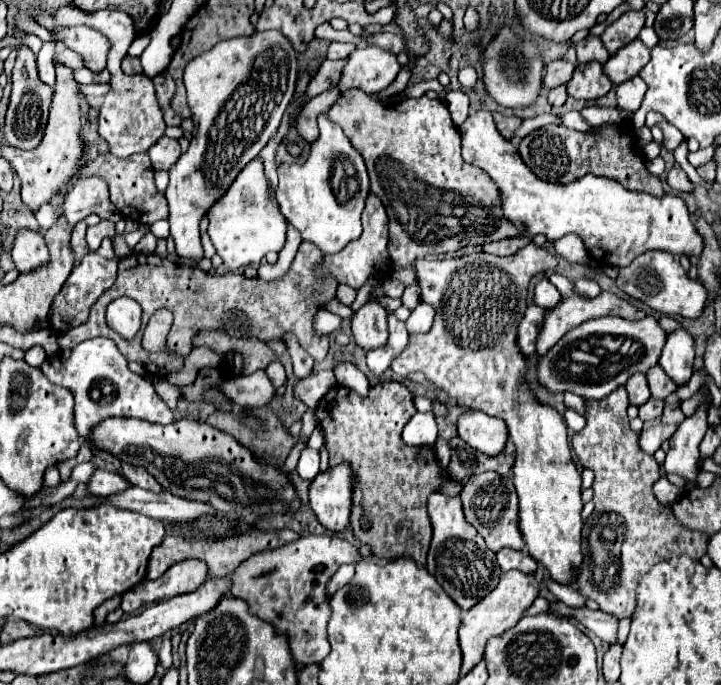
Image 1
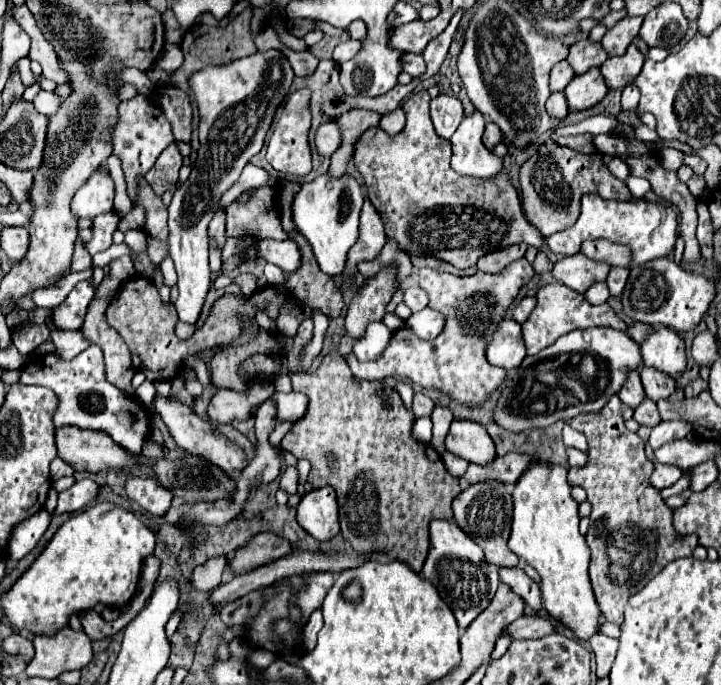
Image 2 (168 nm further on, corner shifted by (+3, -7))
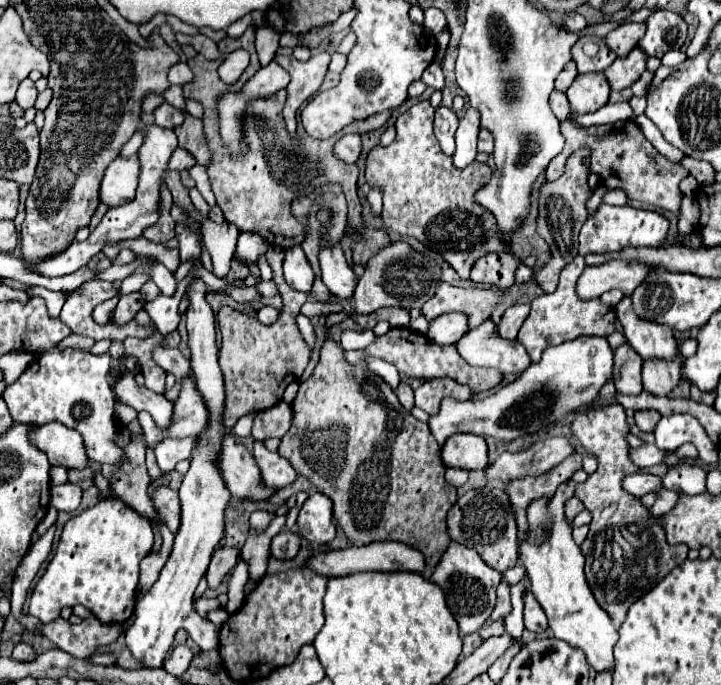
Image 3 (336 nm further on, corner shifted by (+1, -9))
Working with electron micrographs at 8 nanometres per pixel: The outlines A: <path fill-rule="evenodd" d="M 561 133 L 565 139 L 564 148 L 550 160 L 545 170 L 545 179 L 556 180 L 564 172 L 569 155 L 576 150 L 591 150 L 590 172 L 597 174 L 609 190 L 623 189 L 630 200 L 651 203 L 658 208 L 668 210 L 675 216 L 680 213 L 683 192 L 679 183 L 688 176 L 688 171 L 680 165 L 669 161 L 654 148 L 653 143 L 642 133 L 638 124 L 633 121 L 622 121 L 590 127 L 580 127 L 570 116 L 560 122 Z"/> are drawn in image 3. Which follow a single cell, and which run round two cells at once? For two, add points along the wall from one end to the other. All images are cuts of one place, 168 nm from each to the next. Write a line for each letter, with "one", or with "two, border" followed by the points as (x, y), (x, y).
A: one

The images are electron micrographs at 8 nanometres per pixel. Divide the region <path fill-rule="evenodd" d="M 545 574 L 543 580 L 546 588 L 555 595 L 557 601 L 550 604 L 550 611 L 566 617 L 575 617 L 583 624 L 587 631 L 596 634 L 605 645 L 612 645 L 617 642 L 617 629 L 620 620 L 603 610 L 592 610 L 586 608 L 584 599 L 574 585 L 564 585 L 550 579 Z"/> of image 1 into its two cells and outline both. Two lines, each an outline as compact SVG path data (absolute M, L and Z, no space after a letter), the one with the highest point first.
M545 574L543 580L546 583L546 588L555 595L557 601L564 602L570 608L586 607L586 599L584 599L574 585L564 585L550 579L551 577Z
M555 601L550 604L550 611L566 617L575 617L587 631L596 634L605 645L617 642L617 629L620 620L603 610L592 610L586 607L570 608L564 602Z

